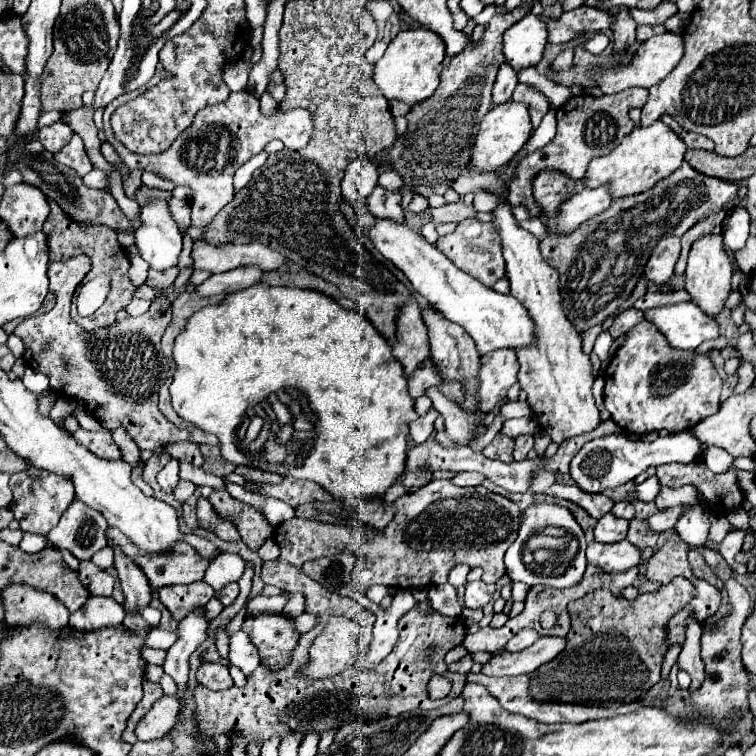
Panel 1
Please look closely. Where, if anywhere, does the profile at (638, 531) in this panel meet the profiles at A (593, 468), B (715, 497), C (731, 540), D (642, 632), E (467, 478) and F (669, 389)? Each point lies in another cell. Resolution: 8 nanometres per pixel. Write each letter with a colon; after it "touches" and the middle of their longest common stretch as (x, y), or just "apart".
A: apart
B: apart
C: apart
D: apart
E: apart
F: apart

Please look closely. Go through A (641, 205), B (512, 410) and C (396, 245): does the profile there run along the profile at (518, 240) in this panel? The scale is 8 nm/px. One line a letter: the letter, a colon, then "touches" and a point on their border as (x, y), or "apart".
A: touches (558, 290)
B: touches (530, 406)
C: touches (529, 317)

